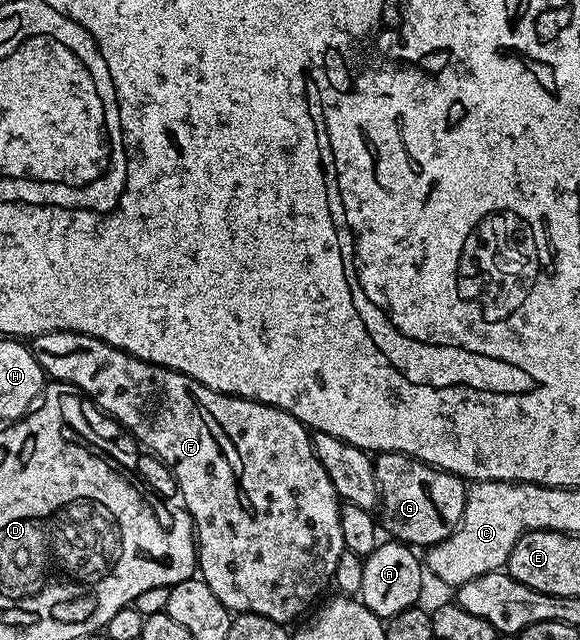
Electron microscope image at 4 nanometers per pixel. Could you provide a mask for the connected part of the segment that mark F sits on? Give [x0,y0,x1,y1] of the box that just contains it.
[29,330,344,624]

